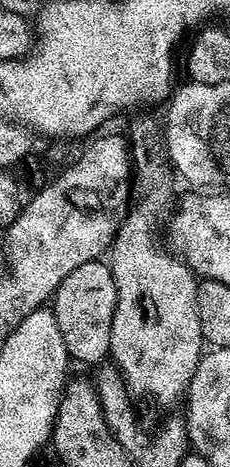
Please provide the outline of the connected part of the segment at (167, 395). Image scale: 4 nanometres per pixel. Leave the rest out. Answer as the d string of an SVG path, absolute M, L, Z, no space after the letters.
M149 116L131 121L127 143L131 149L131 180L137 185L132 185L135 199L107 253L117 291L109 351L112 363L125 379L125 387L134 397L146 396L157 404L173 404L186 395L203 355L197 309L199 280L184 260L174 255L163 240L161 245L157 237L157 216L168 213L175 204L172 184L175 176L163 151L158 121L156 124Z

